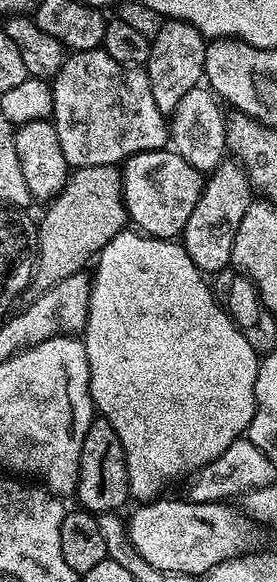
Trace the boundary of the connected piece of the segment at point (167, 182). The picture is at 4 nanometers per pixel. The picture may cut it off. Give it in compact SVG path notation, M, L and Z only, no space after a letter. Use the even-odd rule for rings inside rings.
M141 152L125 161L122 173L122 199L135 229L160 240L174 240L186 229L192 210L202 196L203 173L197 172L179 152ZM135 224L135 225L134 225Z

